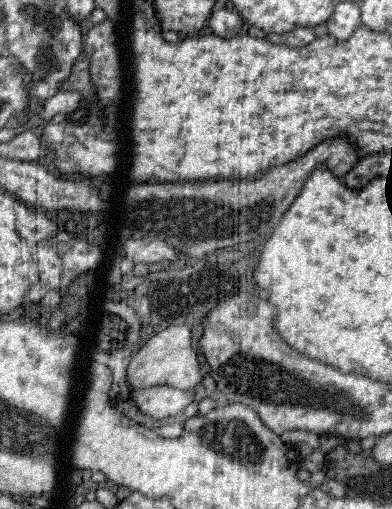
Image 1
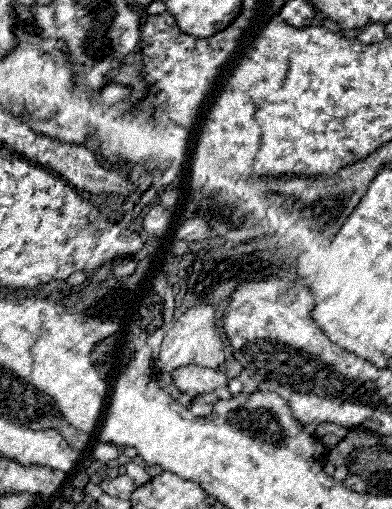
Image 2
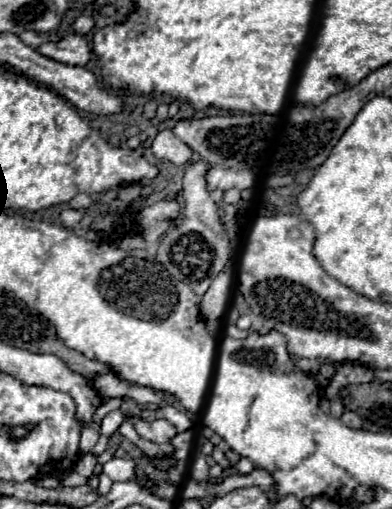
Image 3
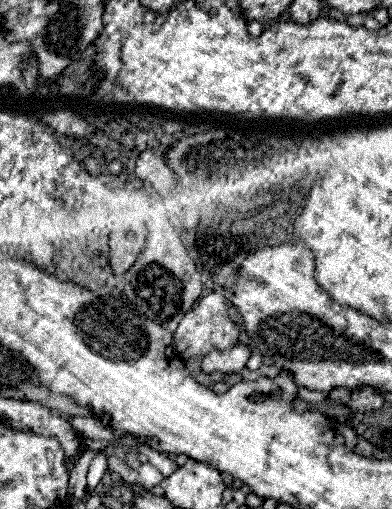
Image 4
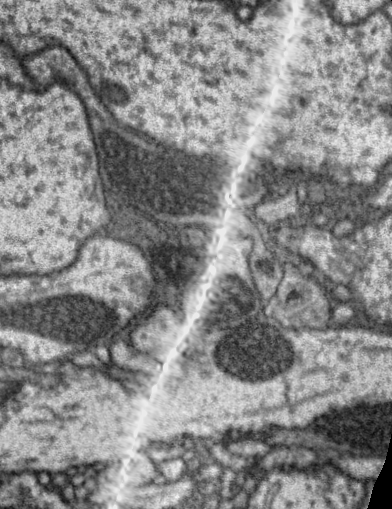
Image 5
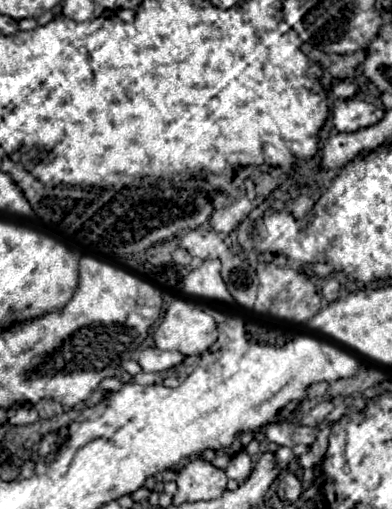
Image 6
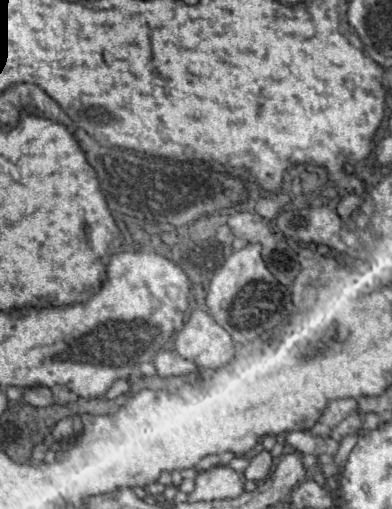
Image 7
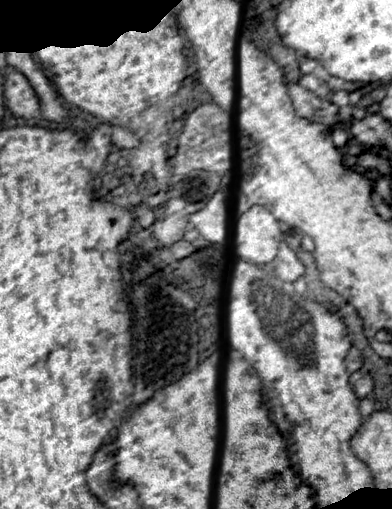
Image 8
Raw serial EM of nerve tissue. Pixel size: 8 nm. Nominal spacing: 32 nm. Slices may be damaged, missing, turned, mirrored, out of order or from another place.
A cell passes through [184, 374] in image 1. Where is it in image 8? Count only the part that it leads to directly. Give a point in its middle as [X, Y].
[255, 237]

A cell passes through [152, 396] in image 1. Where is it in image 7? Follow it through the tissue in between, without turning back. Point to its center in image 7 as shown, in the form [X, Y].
[169, 364]

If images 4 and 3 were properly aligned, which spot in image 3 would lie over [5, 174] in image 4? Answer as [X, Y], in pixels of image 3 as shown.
[21, 140]

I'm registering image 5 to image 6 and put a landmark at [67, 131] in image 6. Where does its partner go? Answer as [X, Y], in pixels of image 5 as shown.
[151, 86]

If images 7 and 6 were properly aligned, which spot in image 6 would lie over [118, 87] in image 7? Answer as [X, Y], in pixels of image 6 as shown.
[60, 119]

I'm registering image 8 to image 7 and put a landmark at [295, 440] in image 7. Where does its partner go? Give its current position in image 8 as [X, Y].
[343, 135]

